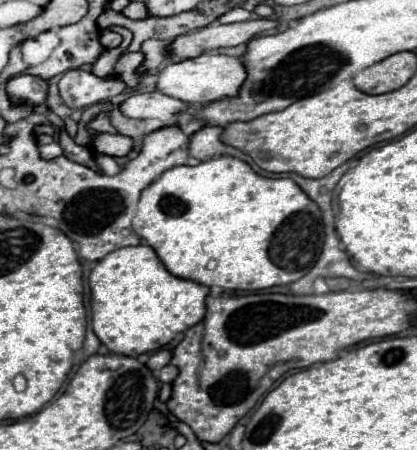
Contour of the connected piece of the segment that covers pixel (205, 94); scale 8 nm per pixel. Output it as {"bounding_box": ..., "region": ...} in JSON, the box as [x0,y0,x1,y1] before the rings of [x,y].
{"bounding_box":[158,50,246,106],"region":[[[210,50],[198,58],[192,58],[192,60],[180,62],[180,64],[168,64],[164,70],[160,70],[158,90],[172,96],[172,98],[184,100],[188,104],[202,104],[204,106],[210,102],[238,96],[244,80],[246,80],[246,66],[244,66],[242,58]]]}

